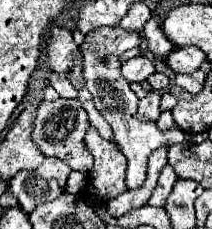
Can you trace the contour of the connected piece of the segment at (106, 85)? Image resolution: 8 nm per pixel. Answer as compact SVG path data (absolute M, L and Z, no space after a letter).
M98 27L90 35L84 37L84 43L80 45L82 57L84 57L84 81L88 91L94 97L96 109L102 113L102 117L110 123L114 131L114 139L118 143L118 149L122 155L128 159L128 171L126 171L126 187L136 189L144 183L146 179L146 161L152 151L158 147L170 147L178 143L190 142L191 136L182 131L179 127L174 127L170 131L160 131L156 123L144 123L136 115L138 107L138 97L132 93L128 81L120 73L120 55L132 47L140 45L140 33L136 31L126 31L122 27Z

